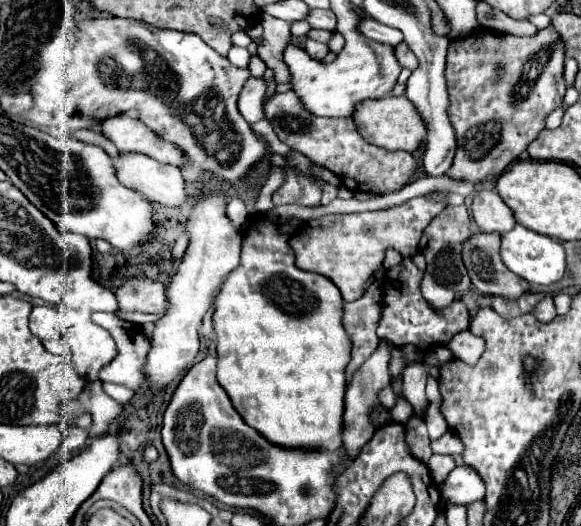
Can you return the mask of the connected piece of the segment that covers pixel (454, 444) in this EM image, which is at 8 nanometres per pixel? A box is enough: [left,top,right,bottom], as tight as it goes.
[432,430,464,456]

